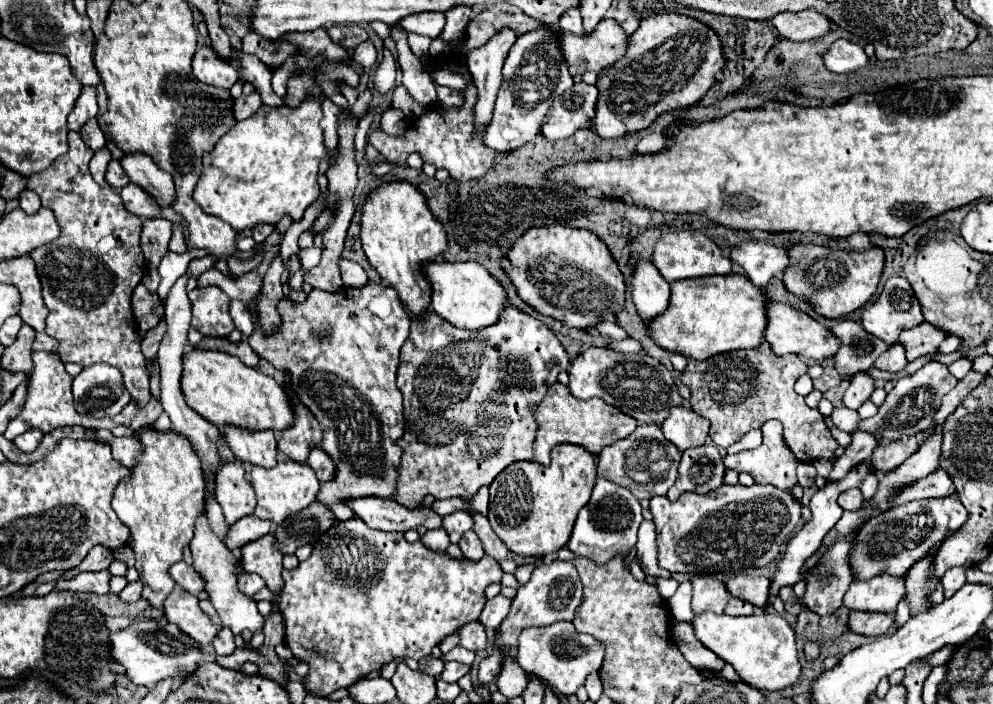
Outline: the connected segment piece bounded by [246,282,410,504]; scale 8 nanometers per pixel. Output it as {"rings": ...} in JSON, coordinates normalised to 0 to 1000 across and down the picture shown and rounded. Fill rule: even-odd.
{"rings":[[[375,401],[365,409],[344,406],[340,415],[314,409],[306,429],[294,429],[286,420],[280,429],[282,460],[272,472],[260,463],[260,423],[262,418],[248,429],[248,440],[256,455],[256,472],[250,486],[262,509],[290,531],[298,568],[322,599],[326,611],[324,639],[338,662],[336,679],[322,690],[320,713],[348,716],[348,710],[369,705],[395,707],[405,651],[401,625],[407,614],[399,526],[403,494],[413,466],[413,446],[401,426],[399,412],[383,409]],[[328,460],[332,460],[328,483],[314,477],[316,466],[328,466]],[[393,588],[399,588],[397,602],[393,602]]]}

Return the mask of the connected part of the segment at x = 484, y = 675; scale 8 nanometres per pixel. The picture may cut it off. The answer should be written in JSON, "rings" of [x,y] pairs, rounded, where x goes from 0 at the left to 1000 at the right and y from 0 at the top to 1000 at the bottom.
{"rings":[[[558,795],[554,801],[540,804],[536,818],[534,818],[534,824],[522,835],[522,841],[520,841],[520,847],[516,852],[514,872],[506,881],[506,886],[499,895],[495,929],[483,940],[483,952],[481,952],[483,972],[493,974],[495,969],[499,969],[499,963],[506,955],[508,935],[512,935],[512,932],[520,935],[520,929],[522,929],[522,903],[524,903],[524,898],[528,892],[554,889],[554,886],[564,884],[564,881],[576,884],[578,869],[580,869],[580,864],[584,858],[586,858],[586,827],[584,827],[582,813],[580,813],[576,798]]]}

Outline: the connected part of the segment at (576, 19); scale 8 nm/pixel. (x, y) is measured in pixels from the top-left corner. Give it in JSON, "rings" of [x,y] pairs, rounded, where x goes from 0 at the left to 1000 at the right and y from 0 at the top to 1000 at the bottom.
{"rings":[[[580,11],[568,17],[566,26],[564,26],[564,31],[562,31],[562,37],[564,37],[566,43],[570,43],[570,45],[580,48],[580,51],[586,51],[586,48],[588,48],[588,40],[586,40],[586,23],[584,23],[584,17],[582,17]]]}

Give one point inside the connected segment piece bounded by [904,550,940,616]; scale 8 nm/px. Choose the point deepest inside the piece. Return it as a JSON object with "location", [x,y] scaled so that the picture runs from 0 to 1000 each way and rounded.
{"location":[926,825]}

